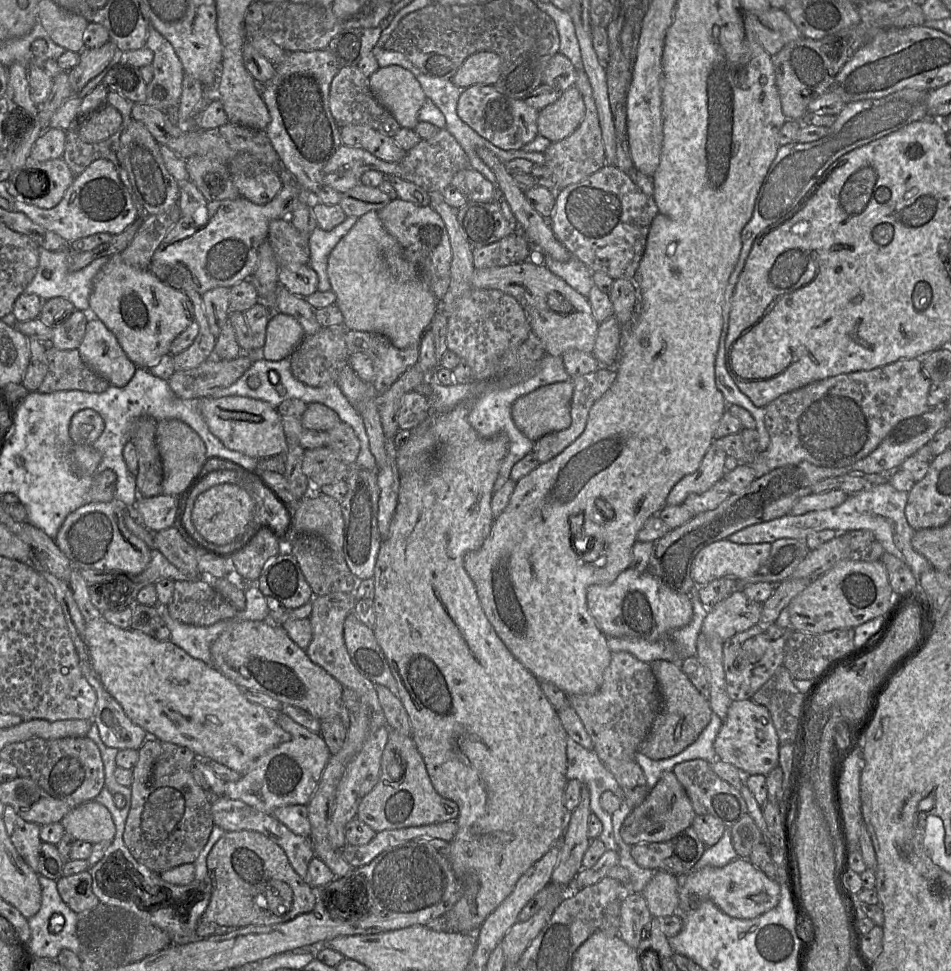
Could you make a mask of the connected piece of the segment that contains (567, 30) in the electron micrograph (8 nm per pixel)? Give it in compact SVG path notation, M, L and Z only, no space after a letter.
M551 2L536 3L536 6L548 14L556 24L560 37L558 52L566 56L577 71L583 70L584 64L581 57L581 50L569 11L560 10Z

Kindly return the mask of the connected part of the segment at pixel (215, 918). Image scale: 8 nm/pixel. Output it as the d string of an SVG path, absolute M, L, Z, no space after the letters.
M225 832L207 856L207 869L211 880L211 897L206 911L200 918L201 923L216 923L228 928L273 925L311 912L317 901L317 889L295 872L286 853L278 844L259 832Z

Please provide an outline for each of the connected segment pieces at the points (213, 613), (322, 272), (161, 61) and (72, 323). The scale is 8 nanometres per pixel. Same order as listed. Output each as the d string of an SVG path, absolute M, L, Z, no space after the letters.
M207 580L175 581L172 599L166 606L172 619L193 626L211 626L237 613Z
M355 216L347 217L344 222L326 231L319 226L308 236L310 246L310 267L318 275L318 291L332 291L331 283L327 274L329 255L339 241L355 225L358 218Z
M151 24L145 47L154 53L154 75L147 86L145 103L161 110L178 106L185 71L174 47Z
M75 310L63 323L53 327L51 345L58 350L78 349L88 320L84 312Z

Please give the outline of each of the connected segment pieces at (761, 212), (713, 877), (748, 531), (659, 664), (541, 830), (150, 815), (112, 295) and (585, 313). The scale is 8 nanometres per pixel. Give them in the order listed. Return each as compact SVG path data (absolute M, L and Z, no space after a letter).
M906 88L900 91L894 92L882 98L876 99L864 99L857 100L847 103L842 111L836 116L835 123L829 127L827 135L819 140L813 142L793 142L791 144L786 144L778 149L777 155L769 167L769 170L763 180L762 186L757 195L753 214L749 222L745 225L741 232L742 248L739 255L739 259L735 268L730 276L729 283L726 287L724 300L722 304L722 317L723 317L723 327L721 336L719 339L719 346L715 360L715 384L718 390L722 393L727 405L738 405L746 409L754 418L756 422L756 430L759 435L759 452L765 451L770 443L770 436L765 426L765 407L756 407L752 401L743 394L740 389L735 384L734 380L728 373L725 366L725 341L728 332L728 322L729 315L731 311L731 299L732 295L739 278L739 275L745 265L745 261L750 253L751 247L755 239L768 227L785 221L791 218L797 211L802 207L802 205L807 201L807 199L814 192L817 185L820 183L822 178L826 175L826 171L843 155L846 153L870 143L876 139L886 136L900 128L924 118L927 118L927 109L925 104L925 97L928 91Z
M738 857L723 867L704 867L676 877L679 883L679 904L675 914L685 914L693 910L689 904L691 894L695 894L700 903L712 901L722 912L737 919L756 918L776 907L780 899L780 884L769 879L749 859Z
M889 482L868 485L863 491L849 495L847 500L837 507L800 515L786 514L767 522L748 526L731 534L727 540L737 544L773 543L782 538L804 541L809 534L825 529L834 530L837 535L854 530L869 530L886 553L893 555L909 567L918 582L921 574L933 567L912 547L911 540L915 530L908 524L905 516L907 501L908 492L896 490Z
M654 660L650 662L650 667L657 680L662 707L640 744L638 753L653 760L661 760L679 754L695 742L709 724L713 711L708 698L697 690L677 662Z
M463 401L448 412L433 413L432 428L437 443L436 458L427 470L400 474L397 507L390 524L389 536L381 542L373 574L375 589L373 602L376 616L373 630L396 680L396 695L409 715L411 736L424 759L434 789L440 796L454 801L459 807L459 814L455 820L458 826L457 833L450 842L448 859L455 875L463 884L463 892L445 915L427 927L437 931L460 933L476 933L486 918L510 895L519 878L553 846L561 842L571 813L564 806L564 791L568 783L567 732L557 710L542 691L538 679L512 655L487 619L476 587L463 565L464 555L478 550L490 534L495 519L491 511L493 486L509 447L508 439L504 435L481 437L468 421L470 409L471 402Z
M148 737L138 751L139 758L132 769L131 805L123 833L124 844L138 863L159 874L194 863L215 825L211 811L212 796L197 784L192 773L192 765L198 757L187 747L153 737Z
M120 255L110 256L95 276L89 307L116 336L127 357L144 369L157 365L164 355L169 354L173 340L194 321L193 305L184 292L169 286L148 269L138 269L125 263Z
M535 254L522 263L505 267L475 269L472 286L479 289L499 290L515 297L525 309L530 330L541 341L546 353L563 356L571 349L593 352L599 323L593 315L588 298L552 273L537 259Z

